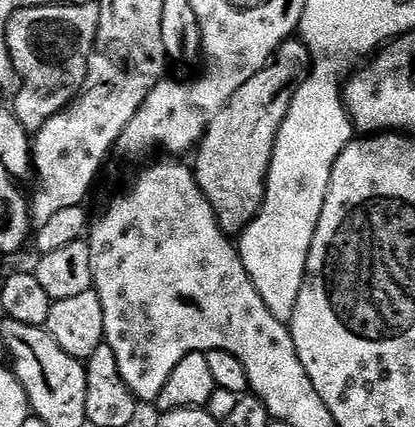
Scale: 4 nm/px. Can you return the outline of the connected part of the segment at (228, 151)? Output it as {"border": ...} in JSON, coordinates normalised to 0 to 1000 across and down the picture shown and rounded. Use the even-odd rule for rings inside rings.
{"border":[[[699,89],[675,103],[648,152],[610,183],[595,183],[595,192],[566,211],[557,239],[518,267],[472,349],[475,431],[499,473],[508,473],[523,525],[554,557],[578,555],[624,501],[639,468],[639,429],[648,424],[658,344],[682,295],[682,276],[692,276],[706,225],[747,169],[749,124],[733,94]]]}

